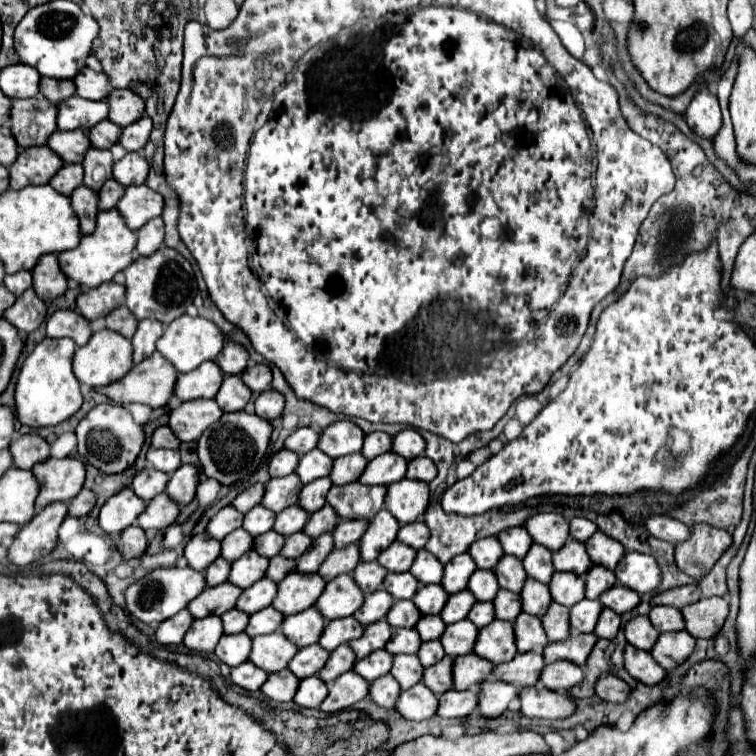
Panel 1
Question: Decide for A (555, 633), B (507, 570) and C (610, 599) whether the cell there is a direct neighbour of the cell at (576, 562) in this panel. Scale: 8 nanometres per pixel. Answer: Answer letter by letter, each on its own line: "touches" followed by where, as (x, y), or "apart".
A: apart
B: apart
C: apart

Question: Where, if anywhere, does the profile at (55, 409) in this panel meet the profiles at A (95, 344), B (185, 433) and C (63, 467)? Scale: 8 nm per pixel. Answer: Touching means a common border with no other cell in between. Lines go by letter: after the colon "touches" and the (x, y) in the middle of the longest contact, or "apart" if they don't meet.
A: touches (72, 368)
B: apart
C: apart

